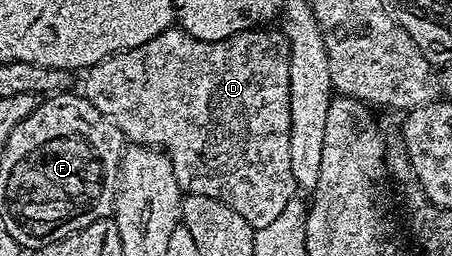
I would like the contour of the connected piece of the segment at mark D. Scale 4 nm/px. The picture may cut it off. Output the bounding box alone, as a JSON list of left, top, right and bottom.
[83,25,299,229]

